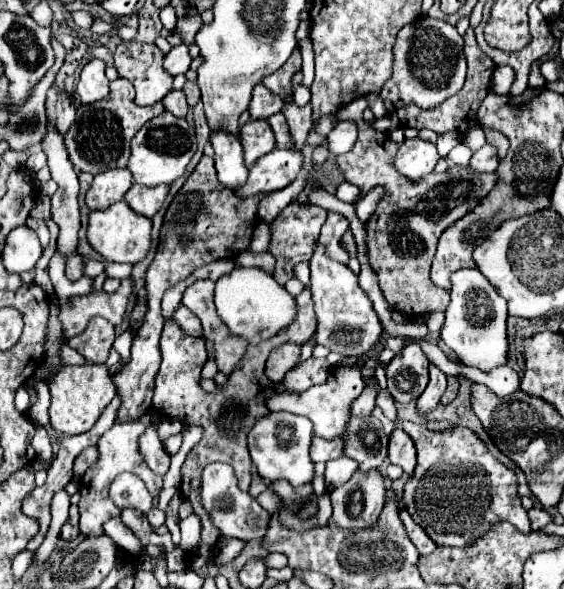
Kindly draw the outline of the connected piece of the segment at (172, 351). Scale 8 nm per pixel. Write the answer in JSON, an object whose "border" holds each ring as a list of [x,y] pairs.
{"border":[[[231,259],[207,263],[207,265],[199,267],[197,271],[193,271],[185,281],[179,281],[177,285],[173,285],[163,295],[163,303],[161,303],[163,317],[165,317],[165,327],[163,327],[163,337],[161,337],[163,363],[161,363],[159,373],[155,377],[153,407],[159,413],[163,411],[163,413],[169,413],[169,415],[179,415],[179,419],[189,421],[191,425],[203,427],[201,441],[191,449],[191,453],[187,455],[187,459],[181,467],[181,493],[187,501],[191,501],[193,509],[199,511],[201,515],[205,513],[205,509],[203,509],[203,503],[197,503],[197,489],[201,485],[201,473],[203,473],[205,465],[209,465],[213,461],[231,465],[233,471],[235,471],[235,477],[239,481],[239,487],[243,491],[249,491],[251,457],[249,457],[249,451],[247,451],[247,433],[251,431],[255,419],[269,413],[269,409],[265,409],[265,405],[263,405],[263,391],[265,391],[265,385],[271,383],[271,381],[265,377],[263,365],[269,357],[269,347],[271,345],[267,341],[261,343],[261,345],[251,345],[249,351],[245,353],[245,357],[235,367],[235,371],[229,375],[229,383],[223,385],[223,387],[217,387],[213,393],[205,393],[199,386],[199,380],[201,379],[201,362],[208,360],[205,349],[206,339],[185,335],[185,331],[171,317],[179,309],[183,291],[191,283],[195,283],[199,279],[217,281],[221,275],[229,273],[233,267],[235,267],[235,261],[231,261]]]}

